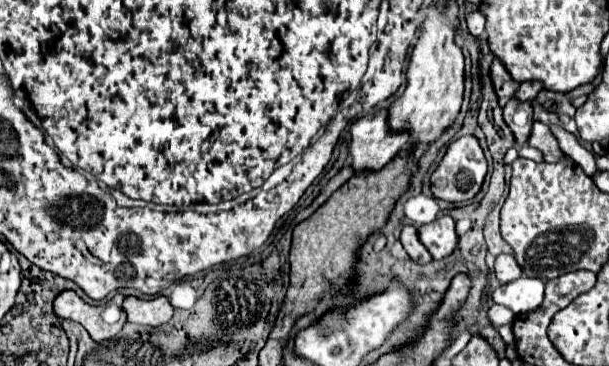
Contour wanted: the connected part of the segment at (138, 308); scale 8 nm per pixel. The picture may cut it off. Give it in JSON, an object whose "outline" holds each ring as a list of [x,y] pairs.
{"outline":[[[157,295],[153,299],[139,299],[139,297],[125,297],[123,309],[127,313],[127,321],[159,327],[165,325],[173,317],[173,307],[167,297]]]}

